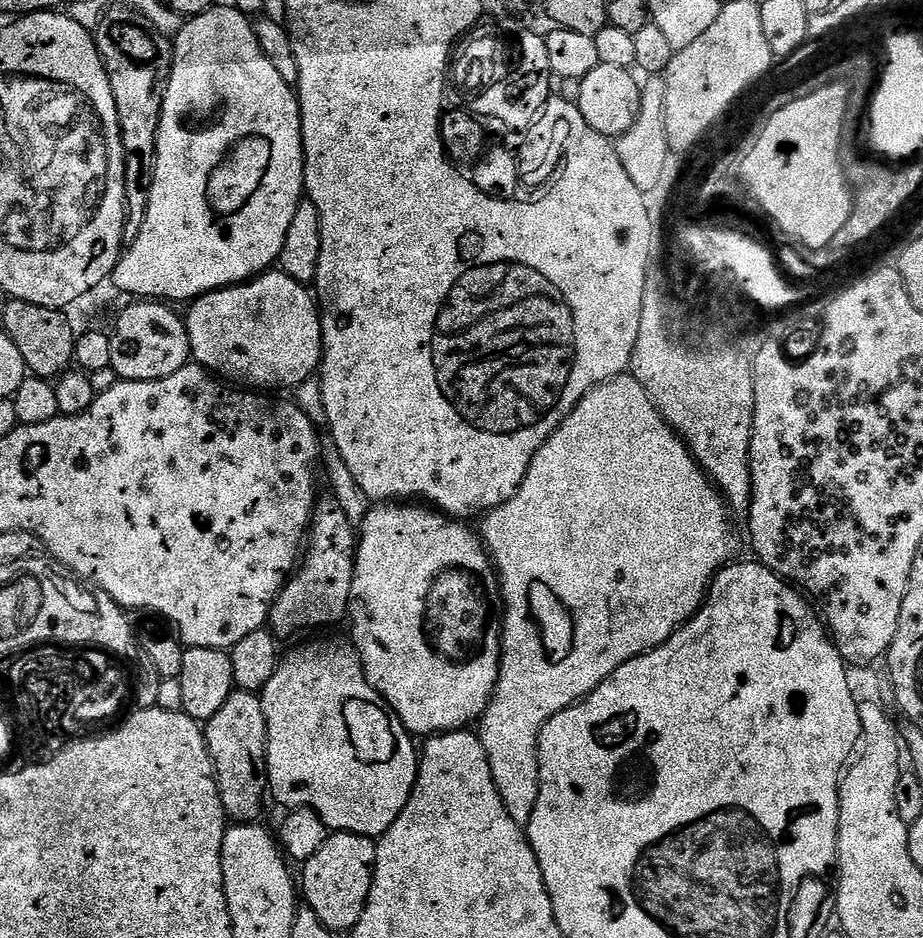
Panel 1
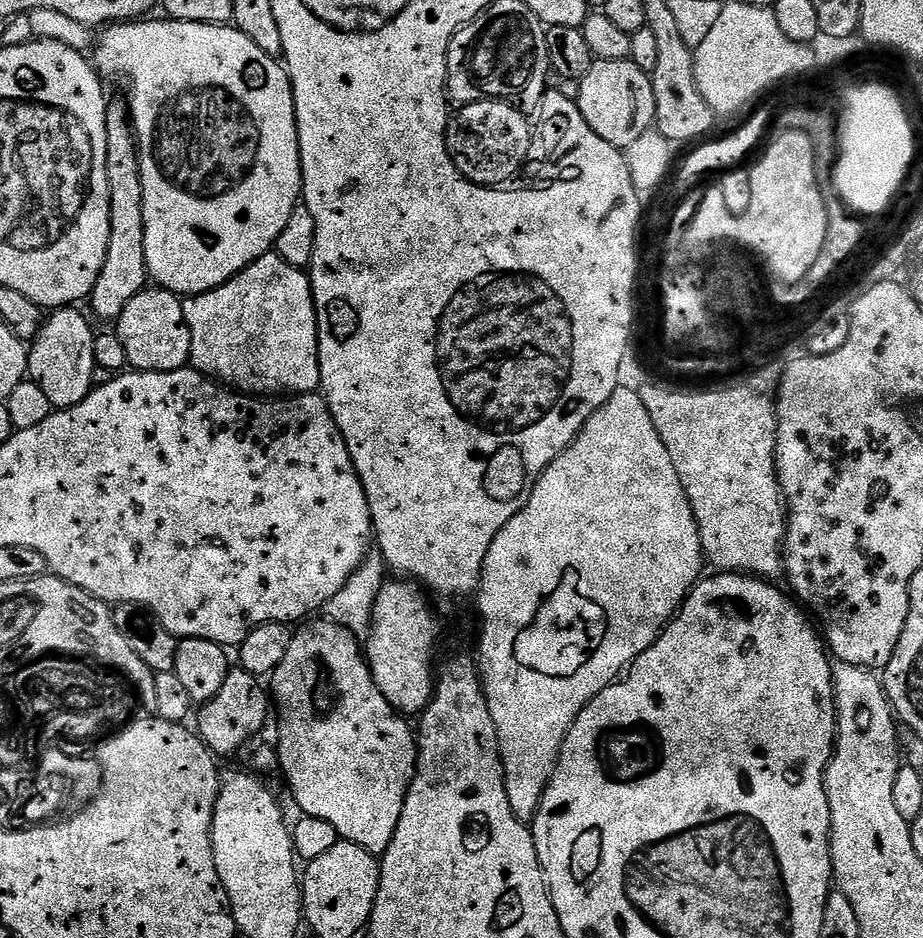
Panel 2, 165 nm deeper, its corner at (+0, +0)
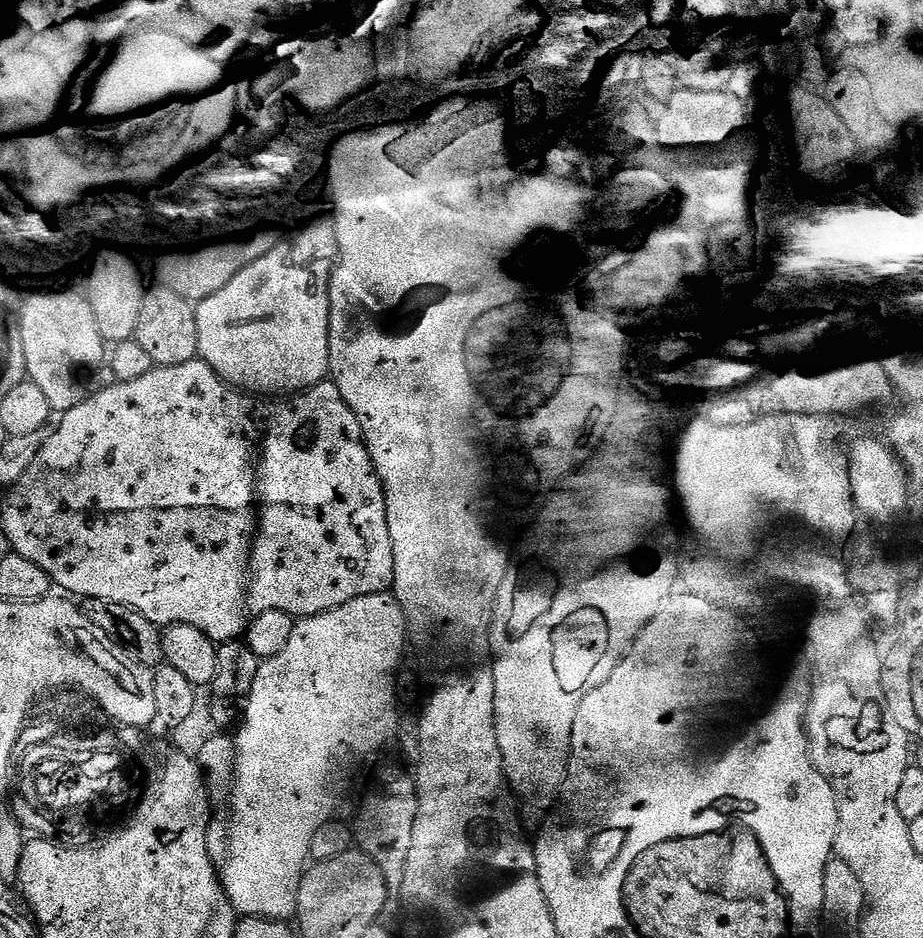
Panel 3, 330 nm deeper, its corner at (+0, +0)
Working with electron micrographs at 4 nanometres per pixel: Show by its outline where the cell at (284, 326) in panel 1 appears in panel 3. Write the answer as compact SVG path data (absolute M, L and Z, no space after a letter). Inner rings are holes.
M278 242L226 278L214 294L206 294L206 298L195 301L191 309L195 355L211 366L225 382L245 393L280 394L283 388L303 389L325 375L329 353L328 307L324 293L324 261L319 255L294 264L286 259L284 247Z

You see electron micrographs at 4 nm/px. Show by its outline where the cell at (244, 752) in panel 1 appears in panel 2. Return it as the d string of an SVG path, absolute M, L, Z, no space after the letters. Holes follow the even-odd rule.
M239 666L229 667L226 682L222 682L222 690L214 694L206 703L199 705L198 715L195 717L195 731L207 748L217 758L235 757L239 747L252 736L261 735L265 731L264 723L270 712L270 692L262 685L261 677L250 674ZM200 712L200 717L199 716Z

